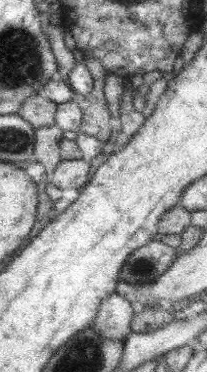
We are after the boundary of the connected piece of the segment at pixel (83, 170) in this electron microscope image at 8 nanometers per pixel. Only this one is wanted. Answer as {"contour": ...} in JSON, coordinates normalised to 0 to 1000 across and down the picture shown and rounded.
{"contour":[[[295,427],[232,468],[232,487],[300,511],[348,505],[386,511],[425,487],[425,430]]]}

